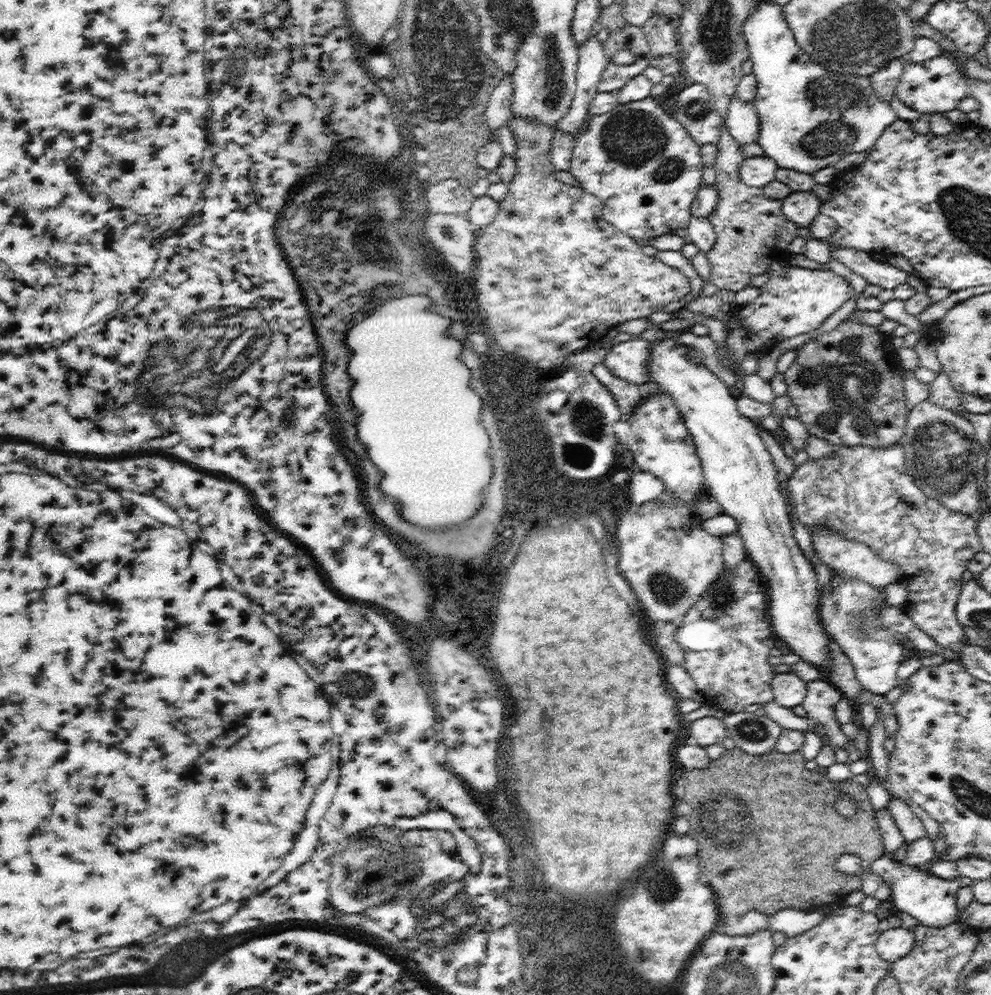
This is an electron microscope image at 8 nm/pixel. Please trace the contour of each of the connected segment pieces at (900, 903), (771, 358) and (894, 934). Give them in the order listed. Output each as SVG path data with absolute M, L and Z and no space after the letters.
M885 852L881 858L871 862L871 874L877 874L879 878L883 878L883 882L891 888L889 900L895 906L895 912L905 912L909 916L913 916L917 922L925 924L925 926L947 926L957 922L955 912L957 912L957 904L955 904L955 892L959 888L971 886L975 880L971 878L955 878L955 880L943 880L937 878L929 872L919 872L915 866L905 864L903 860L897 862L893 860L893 852Z
M849 298L849 300L847 300L839 310L835 310L817 330L807 332L807 334L797 334L797 336L793 336L793 338L787 338L787 340L783 340L783 342L775 344L771 350L767 350L767 352L761 356L759 366L757 366L757 376L763 378L765 382L771 382L771 378L777 374L777 362L779 362L779 358L781 358L781 354L783 354L785 350L795 350L795 348L803 346L805 342L809 342L809 340L813 340L813 338L819 338L821 334L827 334L827 332L835 330L841 322L845 322L845 318L853 312L853 308L855 308L855 302L853 302L853 298Z
M893 928L893 930L883 930L875 942L875 950L879 952L879 956L883 960L887 960L889 964L897 962L899 958L903 958L905 954L911 952L911 948L915 946L913 940L913 930L905 930L905 928Z

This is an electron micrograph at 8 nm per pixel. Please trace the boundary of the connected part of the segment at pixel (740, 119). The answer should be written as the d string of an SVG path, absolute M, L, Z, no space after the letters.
M731 98L727 110L727 130L733 136L733 140L741 146L749 146L759 140L761 126L753 102L739 102Z

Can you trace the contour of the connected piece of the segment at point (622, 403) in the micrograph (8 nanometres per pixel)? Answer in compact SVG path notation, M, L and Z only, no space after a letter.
M597 362L591 370L591 374L613 394L617 406L619 406L619 412L621 412L621 422L627 422L631 418L631 412L639 406L639 402L643 400L641 394L639 394L639 388L635 382L631 380L625 380L625 378L617 378L615 374L611 374L607 370L605 364Z

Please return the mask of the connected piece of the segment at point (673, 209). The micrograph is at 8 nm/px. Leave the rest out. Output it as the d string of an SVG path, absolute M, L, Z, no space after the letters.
M645 98L645 100L637 100L637 102L627 102L627 104L617 104L615 108L611 108L609 112L605 114L599 114L599 116L593 116L585 128L575 136L575 146L573 146L573 156L571 156L571 162L569 162L569 174L573 176L573 180L577 182L577 188L583 190L583 192L589 192L593 196L599 198L599 202L603 204L603 220L613 224L617 230L621 230L623 234L631 236L633 240L635 238L641 238L641 240L651 240L655 236L661 236L661 234L673 234L675 228L687 228L689 224L689 218L691 218L691 202L695 202L695 196L697 196L697 190L699 190L699 184L701 184L701 168L703 168L703 160L701 160L701 146L687 134L687 130L673 118L673 116L667 116L663 114L663 110L657 106L655 100L651 98Z

